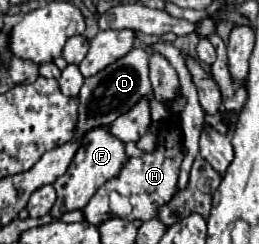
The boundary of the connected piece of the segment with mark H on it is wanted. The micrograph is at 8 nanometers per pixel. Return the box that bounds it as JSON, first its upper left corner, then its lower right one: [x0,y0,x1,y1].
[82,114,186,226]

